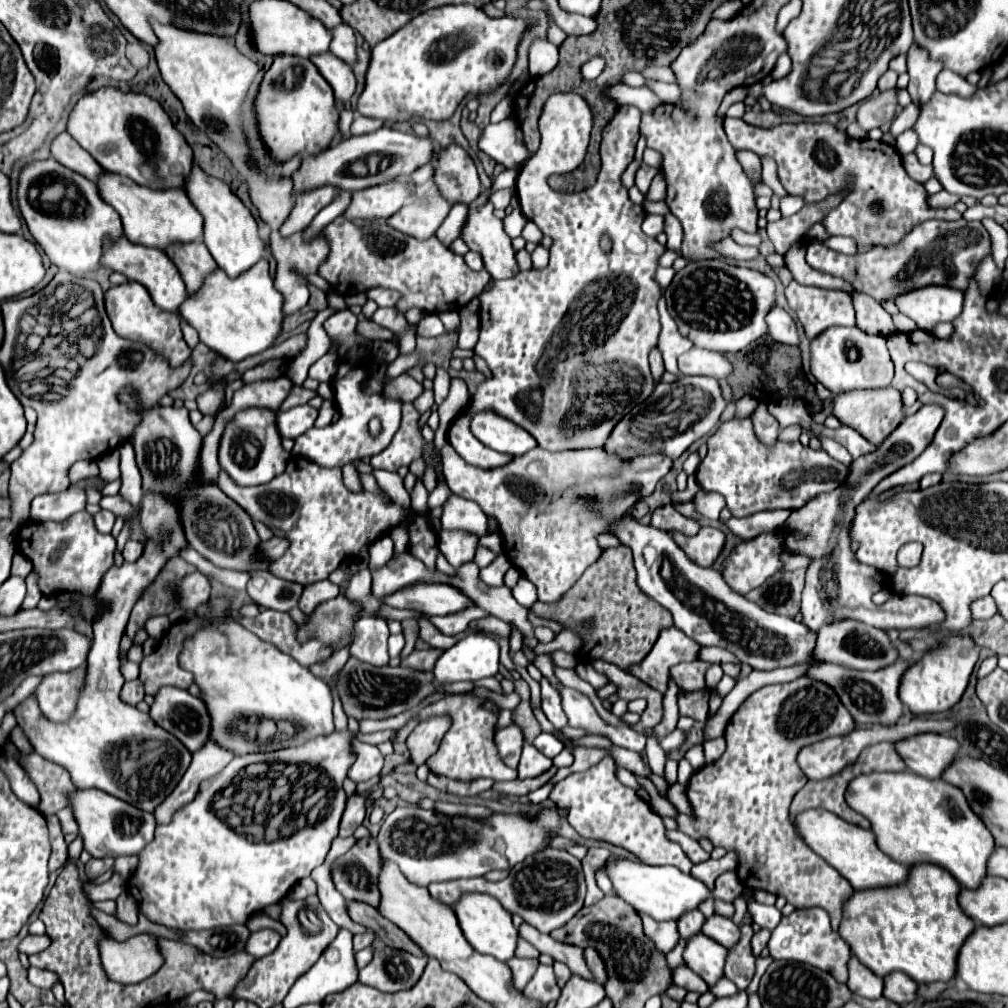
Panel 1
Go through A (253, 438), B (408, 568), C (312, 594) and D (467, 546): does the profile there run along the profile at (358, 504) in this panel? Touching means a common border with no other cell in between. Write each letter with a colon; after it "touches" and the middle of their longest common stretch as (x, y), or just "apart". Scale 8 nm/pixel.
A: touches (254, 485)
B: touches (418, 560)
C: touches (316, 581)
D: touches (437, 543)

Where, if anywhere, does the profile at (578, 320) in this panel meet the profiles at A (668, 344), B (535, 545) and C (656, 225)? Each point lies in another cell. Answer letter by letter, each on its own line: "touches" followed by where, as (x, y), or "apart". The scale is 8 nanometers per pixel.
A: touches (659, 319)
B: touches (470, 463)
C: touches (642, 231)

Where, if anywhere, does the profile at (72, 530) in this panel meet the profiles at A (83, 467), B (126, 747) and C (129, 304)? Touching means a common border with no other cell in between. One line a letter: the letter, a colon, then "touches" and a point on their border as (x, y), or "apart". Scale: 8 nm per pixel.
A: apart
B: touches (102, 577)
C: apart

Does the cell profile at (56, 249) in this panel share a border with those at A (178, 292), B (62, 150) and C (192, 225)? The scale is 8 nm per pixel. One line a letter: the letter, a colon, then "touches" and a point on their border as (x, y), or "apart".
A: touches (104, 247)
B: touches (74, 171)
C: touches (113, 209)

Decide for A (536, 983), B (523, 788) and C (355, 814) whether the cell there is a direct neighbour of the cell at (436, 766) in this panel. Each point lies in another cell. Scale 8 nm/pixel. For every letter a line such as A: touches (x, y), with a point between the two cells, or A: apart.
A: apart
B: touches (506, 780)
C: apart

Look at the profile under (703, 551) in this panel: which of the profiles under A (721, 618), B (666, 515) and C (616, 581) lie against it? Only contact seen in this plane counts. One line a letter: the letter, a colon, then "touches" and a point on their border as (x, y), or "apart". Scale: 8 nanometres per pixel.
A: touches (687, 552)
B: touches (684, 533)
C: apart

